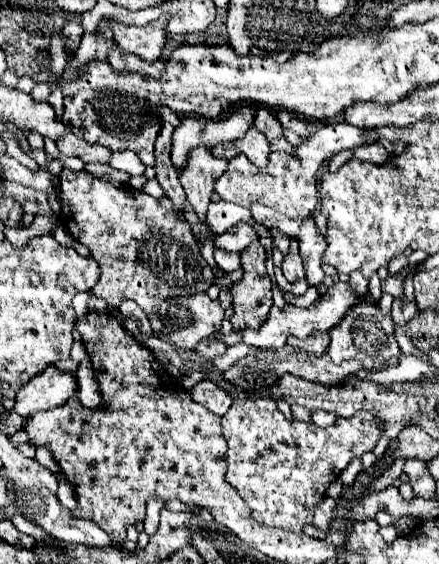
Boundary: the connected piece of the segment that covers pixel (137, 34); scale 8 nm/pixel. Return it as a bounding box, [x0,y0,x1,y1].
[98,16,166,64]

